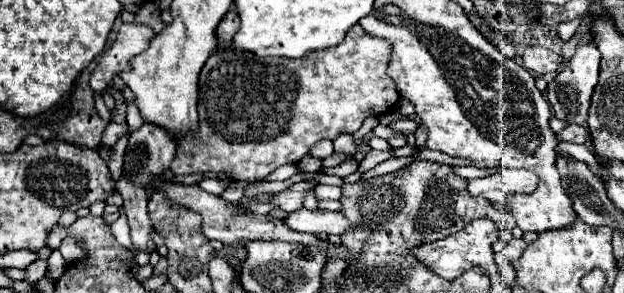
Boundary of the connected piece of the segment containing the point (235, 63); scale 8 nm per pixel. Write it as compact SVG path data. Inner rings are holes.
M359 23L351 27L351 31L345 35L343 43L339 43L335 47L329 47L329 49L315 51L313 55L305 55L301 59L257 59L257 55L249 55L247 51L237 51L235 47L215 51L207 59L207 63L203 65L203 69L199 73L199 107L197 107L199 109L199 131L197 131L197 135L189 135L189 139L183 139L177 145L177 155L173 159L171 171L175 175L195 175L195 173L209 173L209 171L219 173L219 171L223 171L223 173L233 175L235 181L249 181L249 183L253 183L253 181L265 179L279 165L299 163L299 159L305 157L309 153L309 147L315 145L317 141L321 141L321 139L335 139L341 133L355 133L361 127L363 119L367 119L371 115L383 115L383 113L395 109L395 105L399 103L399 95L395 91L393 81L385 73L389 57L391 57L391 43L385 41L385 39L367 35Z

